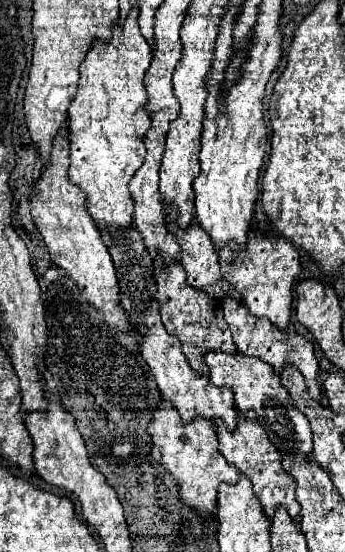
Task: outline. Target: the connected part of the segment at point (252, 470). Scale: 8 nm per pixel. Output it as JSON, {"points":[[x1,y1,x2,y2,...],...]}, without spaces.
{"points":[[237,415,237,429,235,431,227,431,227,427,223,427,223,423,215,423,215,431,217,431,217,437,219,437,221,455,227,459,229,465,233,465,241,475,245,475,251,481,253,493,259,499,265,517,273,519,275,511,279,507,285,507,287,513,291,515,291,519,295,523,299,523,301,507,295,499,295,481,283,469,281,455,271,445,271,441,269,441,267,433,263,431,263,427,259,427,259,423,247,423,243,419,243,415]]}

